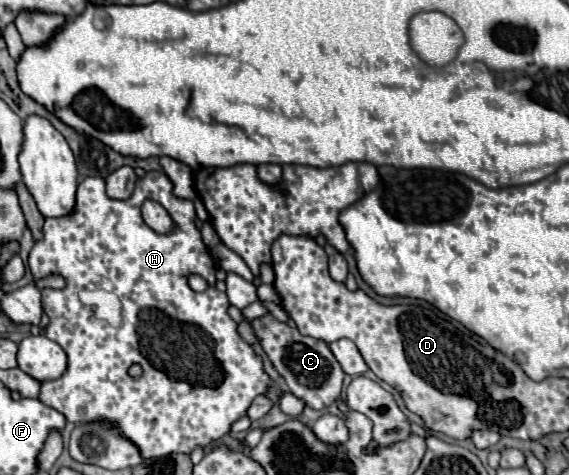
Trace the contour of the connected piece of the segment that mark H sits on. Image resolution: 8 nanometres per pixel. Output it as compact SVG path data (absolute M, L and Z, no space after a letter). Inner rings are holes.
M150 171L148 175L144 175L142 179L136 181L136 189L132 193L130 199L124 199L124 201L118 201L118 199L110 199L106 195L106 181L104 179L98 179L98 177L90 177L90 179L84 179L80 185L78 185L78 191L76 191L76 205L74 205L74 211L70 215L64 215L62 219L54 219L54 217L48 217L44 221L44 239L34 243L30 255L28 255L28 267L34 267L34 279L42 279L48 277L48 275L62 275L66 285L64 289L42 289L42 307L44 311L48 313L50 317L50 325L46 327L46 337L56 341L68 355L68 367L64 371L62 377L58 379L52 379L52 381L44 381L42 383L42 389L40 389L40 401L46 403L48 407L60 411L68 421L72 423L88 423L88 421L108 421L108 423L114 423L124 437L128 437L132 443L138 445L140 453L144 459L154 459L154 457L164 457L164 455L170 455L170 453L192 453L192 449L196 445L210 445L212 441L218 441L222 435L226 435L232 427L232 423L240 417L246 415L246 409L250 407L252 399L256 395L262 395L268 387L268 375L264 373L262 369L262 359L252 351L252 347L248 343L244 343L236 331L236 323L230 319L228 315L228 297L218 291L214 287L214 273L216 273L216 263L214 263L214 257L212 253L208 251L208 247L204 245L202 237L200 237L200 231L196 229L194 225L194 203L190 199L180 199L172 193L174 185L172 181L168 179L168 175L164 171ZM146 199L154 199L158 203L162 203L162 207L172 215L174 219L174 231L172 233L166 233L166 235L158 235L156 231L152 231L144 219L142 219L142 213L140 213L140 207ZM190 275L200 275L208 281L208 289L204 293L198 293L198 291L192 291L190 285L188 285L188 277ZM80 289L104 289L104 291L112 291L120 297L122 305L124 305L124 325L120 329L112 327L110 323L106 321L100 321L100 319L94 319L92 317L92 311L90 307L86 307L84 303L80 303L78 299L78 291ZM134 363L140 363L142 369L144 369L144 375L140 379L132 379L128 375L128 369L130 365Z

